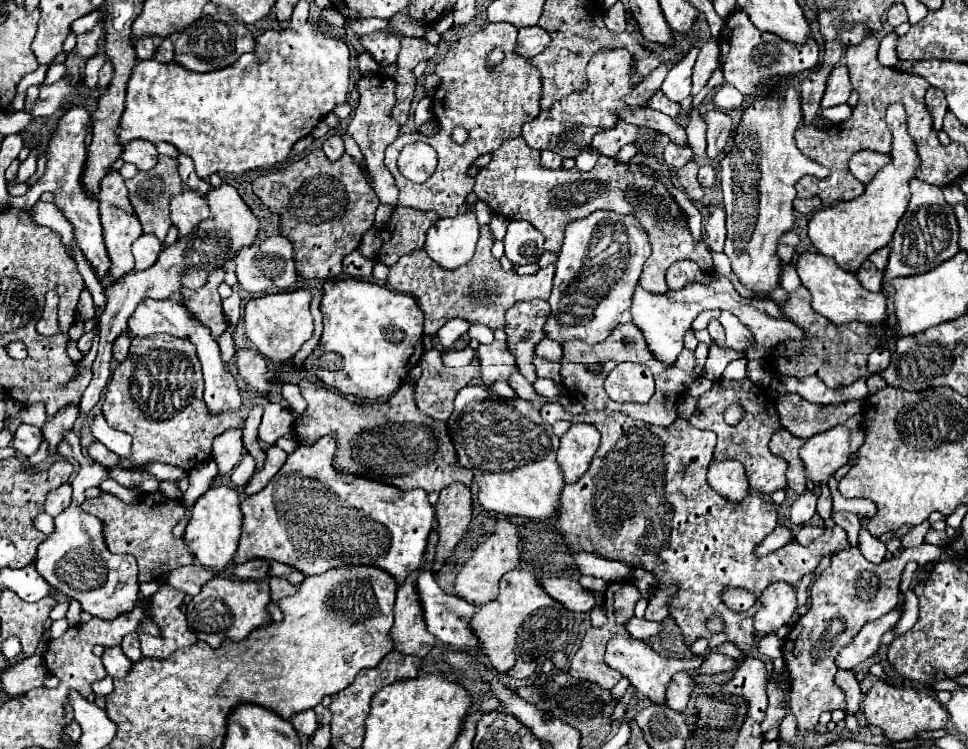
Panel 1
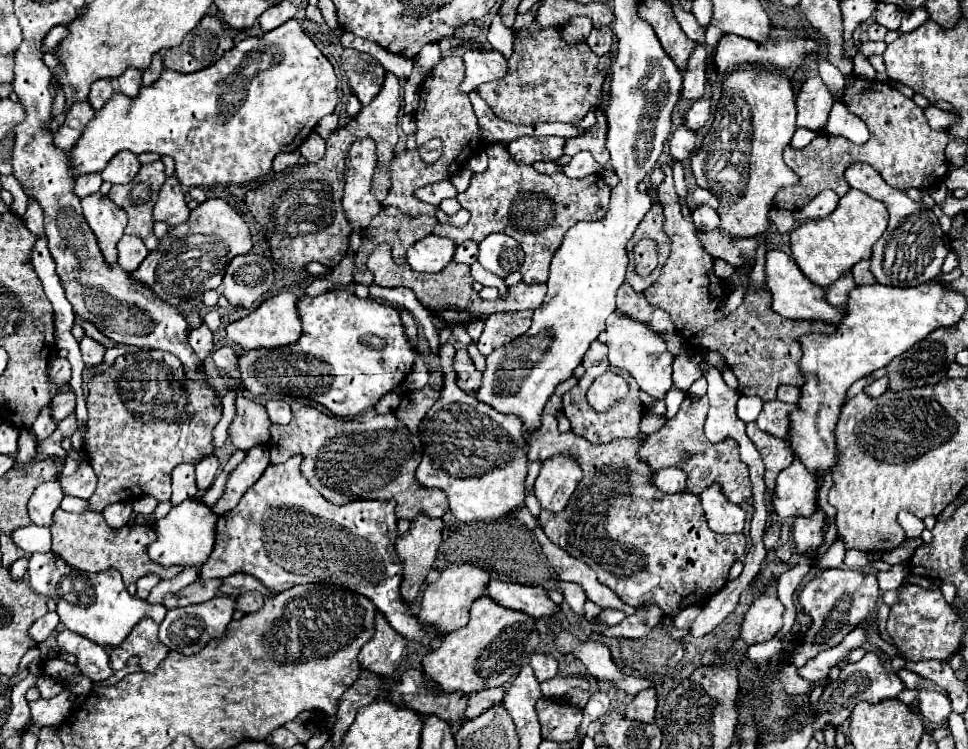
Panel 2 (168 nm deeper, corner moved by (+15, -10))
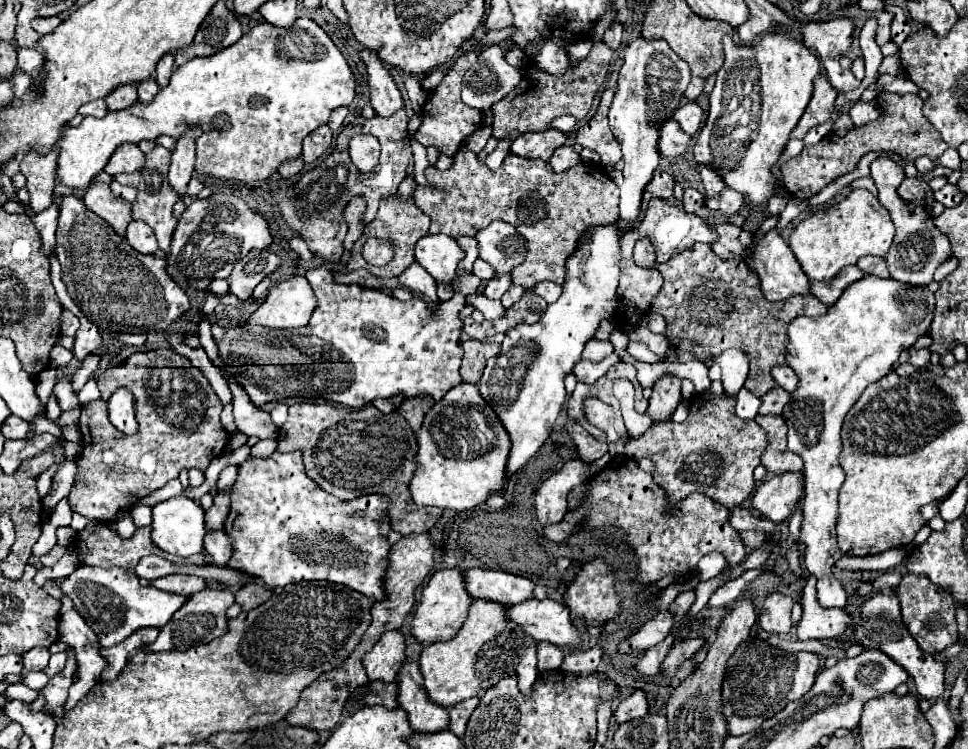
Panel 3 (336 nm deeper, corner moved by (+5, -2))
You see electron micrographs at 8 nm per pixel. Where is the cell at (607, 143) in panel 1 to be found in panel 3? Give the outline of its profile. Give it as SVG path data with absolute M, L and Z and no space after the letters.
M606 89L602 93L600 107L598 107L596 115L590 121L586 121L576 131L576 143L580 143L582 147L588 147L592 151L596 151L600 155L600 163L602 165L614 165L614 163L618 163L622 159L620 145L618 145L616 137L612 135L610 125L606 121L608 109L610 109L610 103L612 103L612 97L614 97L614 91L612 89Z

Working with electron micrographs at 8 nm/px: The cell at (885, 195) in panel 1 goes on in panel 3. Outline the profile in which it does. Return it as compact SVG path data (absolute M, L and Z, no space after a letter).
M854 189L846 199L842 199L838 205L828 207L828 209L818 209L812 217L804 219L794 233L790 235L790 249L794 251L796 259L800 261L804 273L812 279L812 281L830 281L842 267L846 265L856 265L856 261L864 255L880 255L884 257L890 249L894 237L894 223L890 219L888 209L878 201L878 197L874 193L870 193L868 189Z

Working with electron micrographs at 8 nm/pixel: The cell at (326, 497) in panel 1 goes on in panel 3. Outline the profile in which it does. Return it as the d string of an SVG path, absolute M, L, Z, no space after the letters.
M292 451L292 453L274 453L270 455L268 459L252 459L248 457L242 465L240 465L240 471L238 471L238 479L234 483L234 489L232 489L232 509L224 521L224 531L226 535L230 537L232 541L232 557L228 561L228 567L230 569L238 569L238 571L244 571L252 577L258 577L262 579L268 587L284 587L288 583L300 583L300 581L314 581L314 579L322 579L322 581L332 581L332 583L342 583L346 587L352 587L364 595L368 595L370 599L374 601L384 601L386 599L386 591L384 591L384 577L386 577L386 571L388 571L388 549L390 549L390 543L388 543L388 533L390 533L390 525L386 525L386 515L388 515L388 505L390 505L390 499L386 495L362 495L354 501L342 501L342 499L336 499L334 495L326 493L322 487L318 487L304 471L304 463L302 463L302 453L300 451Z

